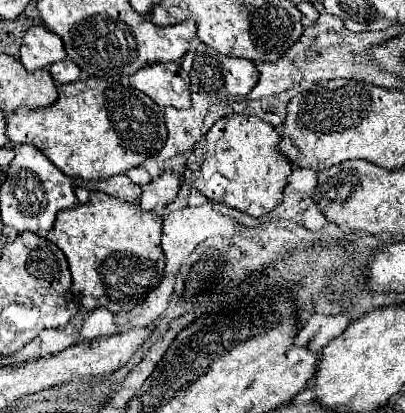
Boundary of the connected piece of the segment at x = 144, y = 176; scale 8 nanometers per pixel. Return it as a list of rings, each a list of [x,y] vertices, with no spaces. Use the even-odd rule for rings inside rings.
[[[143,166],[129,168],[125,174],[131,178],[131,182],[133,182],[133,184],[139,184],[139,186],[145,186],[145,184],[149,184],[149,182],[151,182],[151,176],[149,176],[149,172],[147,172]]]

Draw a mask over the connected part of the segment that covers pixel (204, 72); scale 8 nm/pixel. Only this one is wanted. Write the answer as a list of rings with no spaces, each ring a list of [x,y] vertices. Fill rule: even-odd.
[[[197,44],[191,46],[181,60],[181,68],[189,74],[191,78],[191,92],[201,92],[211,98],[223,98],[223,96],[245,96],[251,92],[251,88],[259,82],[259,70],[251,60],[239,60],[233,56],[223,56],[217,50]]]

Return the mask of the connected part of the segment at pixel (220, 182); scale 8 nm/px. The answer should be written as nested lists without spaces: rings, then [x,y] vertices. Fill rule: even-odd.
[[[229,114],[213,124],[201,144],[195,144],[183,178],[205,198],[237,208],[249,216],[263,216],[283,200],[283,188],[293,172],[291,162],[279,152],[279,134],[257,116]]]

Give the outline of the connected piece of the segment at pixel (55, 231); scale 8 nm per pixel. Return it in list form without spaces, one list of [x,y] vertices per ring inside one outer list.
[[[93,190],[89,202],[57,214],[47,238],[65,254],[73,276],[73,294],[79,294],[81,304],[87,310],[105,306],[119,314],[139,306],[163,278],[161,222],[163,218],[153,210],[145,212],[137,204]]]

